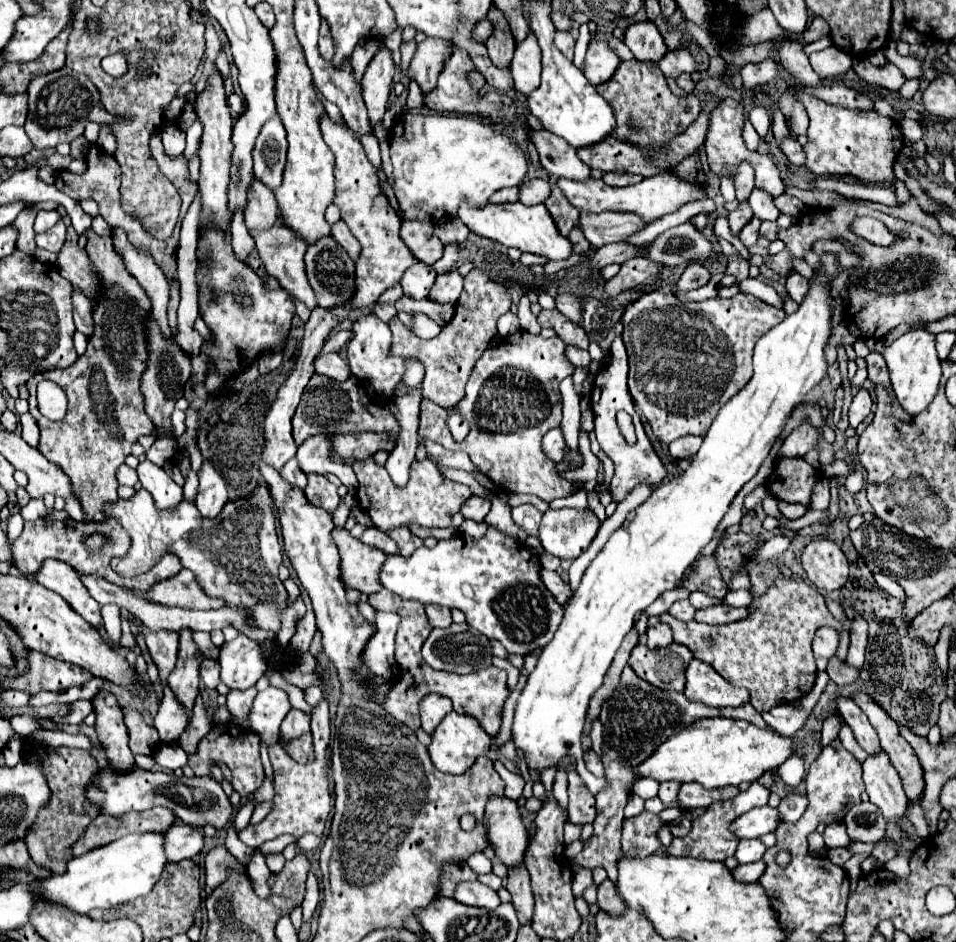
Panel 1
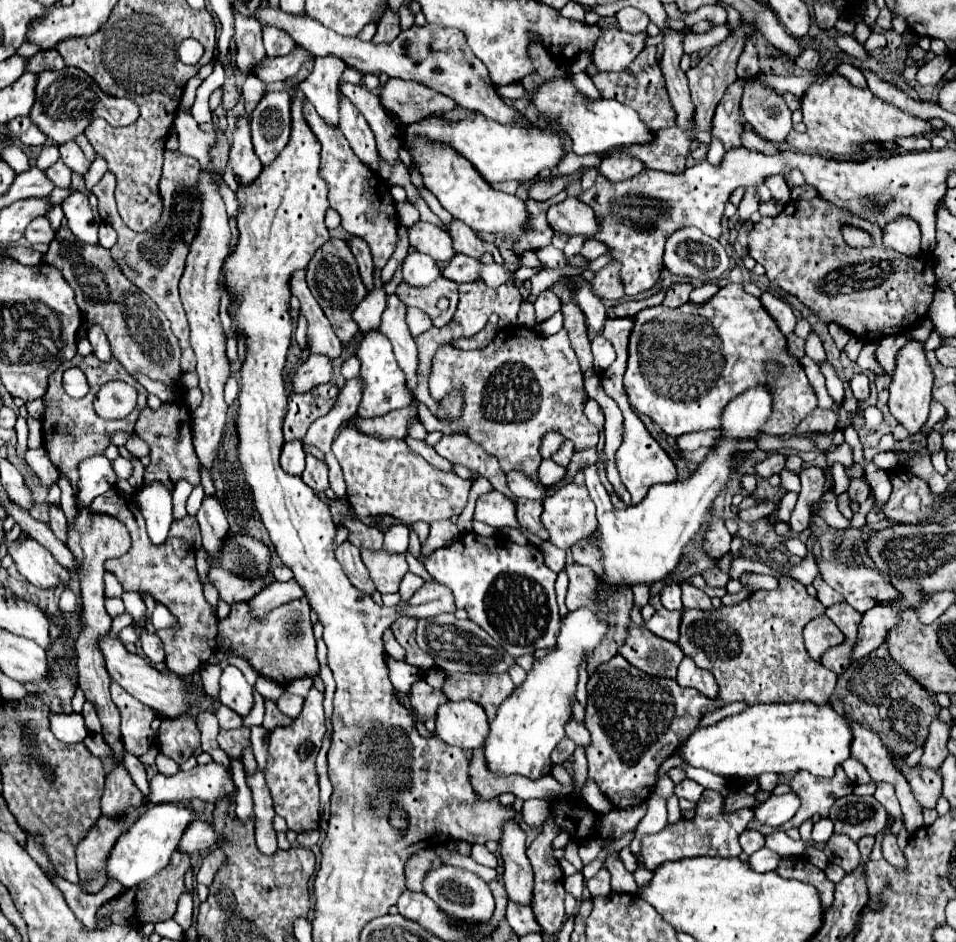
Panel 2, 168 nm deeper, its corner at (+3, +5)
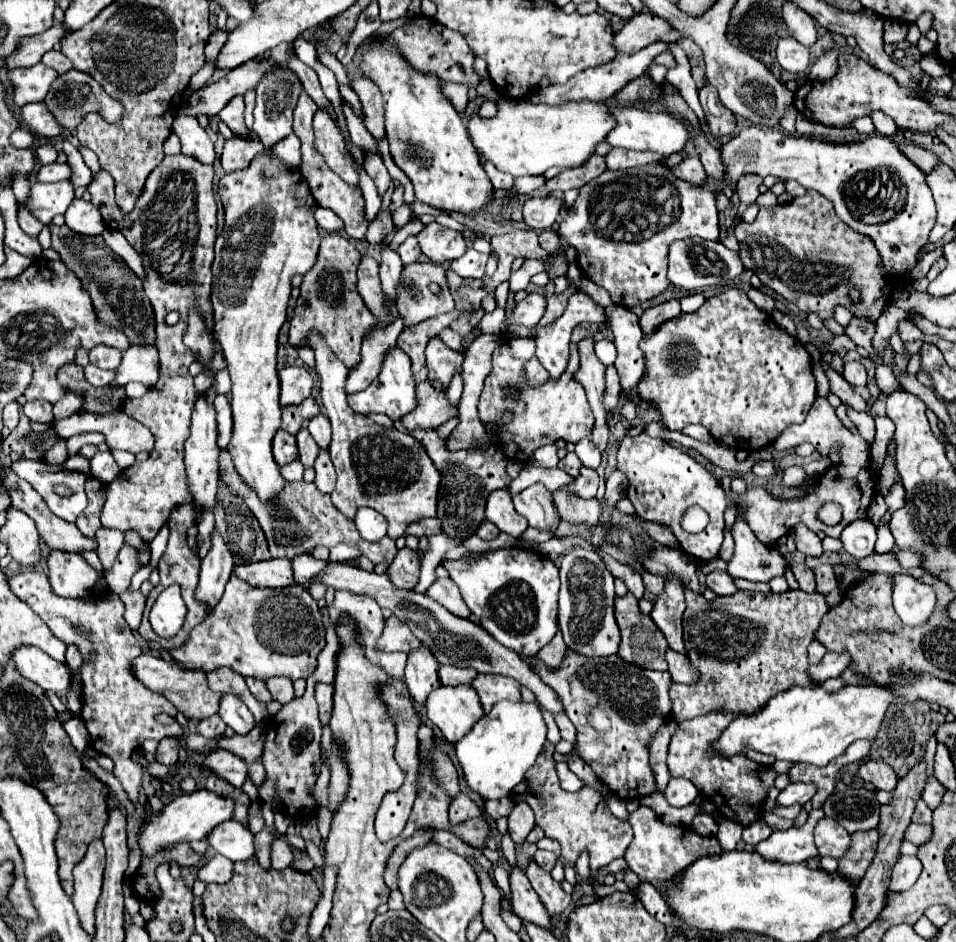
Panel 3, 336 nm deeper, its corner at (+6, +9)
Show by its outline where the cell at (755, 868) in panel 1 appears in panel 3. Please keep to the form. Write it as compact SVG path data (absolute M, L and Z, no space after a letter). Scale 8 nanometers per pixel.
M813 809L803 827L775 831L769 835L769 839L757 843L755 851L765 861L777 863L801 863L809 857L817 857L817 849L813 845L813 829L819 819L823 819L823 811Z

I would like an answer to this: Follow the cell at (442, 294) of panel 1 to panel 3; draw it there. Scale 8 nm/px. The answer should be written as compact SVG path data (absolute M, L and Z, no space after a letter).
M467 249L465 255L451 261L451 269L461 277L481 279L485 275L485 263L487 263L487 255L477 253L475 249Z

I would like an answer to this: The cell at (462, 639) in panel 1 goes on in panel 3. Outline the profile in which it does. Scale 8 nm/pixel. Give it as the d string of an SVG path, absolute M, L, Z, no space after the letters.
M327 561L325 569L319 571L309 581L309 587L313 583L323 583L325 587L345 589L349 593L359 593L359 595L373 597L381 607L391 609L395 613L395 617L405 621L409 625L409 629L413 631L413 635L437 657L439 663L455 665L455 667L471 667L477 673L499 673L499 675L513 677L521 685L525 685L527 689L531 689L535 693L537 701L541 703L541 707L545 711L549 711L553 715L565 713L557 693L553 693L553 689L549 689L549 685L545 685L541 681L541 677L537 677L537 673L533 673L533 669L529 665L525 665L525 661L515 651L511 651L511 649L503 647L499 641L495 641L481 625L473 623L471 619L463 619L463 617L457 617L457 615L449 613L443 605L435 603L427 595L405 591L405 589L395 589L385 573L383 575L379 575L375 571L367 573L367 571L361 571L361 569L357 569L357 567L349 565L349 563Z

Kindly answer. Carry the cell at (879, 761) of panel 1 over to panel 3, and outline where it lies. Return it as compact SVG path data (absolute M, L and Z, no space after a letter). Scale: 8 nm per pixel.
M901 855L897 857L897 865L893 865L893 873L891 873L891 891L905 891L909 889L917 877L921 873L921 863L917 857L907 857Z

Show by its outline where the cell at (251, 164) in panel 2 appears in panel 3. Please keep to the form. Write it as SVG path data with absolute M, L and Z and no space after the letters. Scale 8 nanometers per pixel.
M233 97L225 105L225 109L221 109L219 119L233 131L233 135L241 139L253 139L251 131L245 127L245 121L243 121L243 97Z

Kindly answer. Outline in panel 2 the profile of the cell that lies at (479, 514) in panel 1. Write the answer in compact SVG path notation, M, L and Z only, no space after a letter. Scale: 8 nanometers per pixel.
M490 491L486 495L480 495L476 501L476 513L474 519L494 527L494 529L504 529L504 527L512 527L518 529L528 541L535 547L539 547L543 541L529 531L524 531L524 527L520 527L518 519L516 519L516 509L514 503L508 501L502 493Z

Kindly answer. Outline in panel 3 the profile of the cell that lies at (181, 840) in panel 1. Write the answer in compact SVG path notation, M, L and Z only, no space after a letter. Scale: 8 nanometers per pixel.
M223 821L217 825L205 841L221 855L225 855L231 861L245 861L249 859L255 849L253 849L253 833L241 825L239 821Z

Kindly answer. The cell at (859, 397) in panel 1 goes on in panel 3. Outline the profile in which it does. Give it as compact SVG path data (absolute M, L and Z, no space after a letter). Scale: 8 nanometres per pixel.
M845 363L843 377L853 385L853 387L865 387L867 385L867 371L861 363Z

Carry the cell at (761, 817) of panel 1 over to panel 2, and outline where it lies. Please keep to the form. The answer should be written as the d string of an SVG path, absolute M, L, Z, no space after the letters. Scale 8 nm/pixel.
M786 793L786 795L772 795L764 805L760 805L754 813L754 817L760 823L772 825L772 827L780 827L782 823L786 823L792 815L796 815L796 811L800 809L800 797L796 793Z

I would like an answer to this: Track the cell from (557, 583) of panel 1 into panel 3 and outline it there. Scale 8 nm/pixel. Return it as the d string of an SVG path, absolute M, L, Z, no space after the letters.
M571 549L559 563L561 591L559 591L559 623L565 645L581 655L613 655L619 649L619 627L613 615L615 577L607 571L603 557L595 549Z

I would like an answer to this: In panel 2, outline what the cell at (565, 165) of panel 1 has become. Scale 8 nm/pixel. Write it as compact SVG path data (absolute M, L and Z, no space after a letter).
M240 5L238 13L244 17L254 17L260 25L268 25L268 27L276 27L280 31L286 31L296 45L304 47L308 53L312 53L314 57L328 57L334 55L338 59L342 59L348 67L354 67L362 73L386 73L388 77L398 77L398 79L408 79L408 81L418 81L442 95L452 97L460 107L470 109L470 111L478 111L488 119L500 121L500 123L510 123L510 121L520 121L520 123L528 123L528 119L514 111L512 107L504 105L504 101L498 97L496 87L490 85L490 73L486 69L486 65L472 53L472 49L468 49L466 37L460 29L456 27L444 27L444 25L432 25L426 23L422 27L412 25L410 29L400 31L400 35L392 41L392 43L384 43L384 45L374 45L364 43L360 39L352 39L352 37L342 37L338 33L334 33L332 29L324 27L320 21L314 21L308 15L290 15L284 13L278 7L266 5L266 7L256 7L252 13L248 7Z

